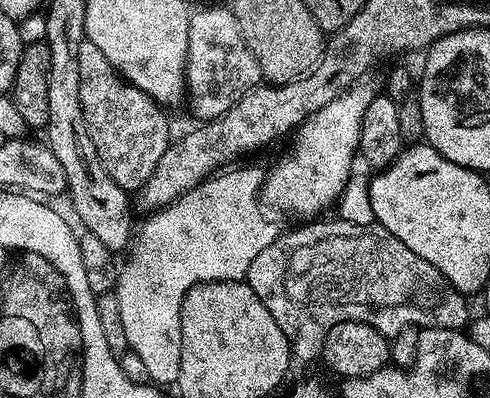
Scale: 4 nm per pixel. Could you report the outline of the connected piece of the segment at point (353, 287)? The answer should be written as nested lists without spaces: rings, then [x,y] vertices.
[[[328,220],[324,225],[316,224],[320,222],[308,222],[305,228],[296,228],[293,232],[277,235],[274,242],[270,242],[270,246],[266,246],[266,250],[262,250],[262,254],[258,254],[258,258],[254,258],[254,262],[250,262],[250,270],[246,277],[246,283],[254,290],[254,294],[258,294],[258,298],[262,298],[262,306],[266,306],[266,310],[270,310],[274,322],[278,322],[278,326],[282,329],[282,334],[286,334],[286,342],[292,347],[292,355],[297,361],[312,360],[321,355],[324,350],[324,336],[330,334],[330,330],[334,326],[338,326],[338,322],[366,322],[366,326],[374,326],[374,330],[381,332],[383,336],[395,338],[403,328],[415,329],[417,326],[424,326],[429,323],[428,320],[428,279],[437,275],[436,268],[430,266],[430,262],[426,262],[422,258],[418,258],[418,254],[414,254],[414,250],[410,250],[410,246],[406,246],[402,242],[398,242],[396,236],[391,236],[389,232],[384,231],[379,226],[371,226],[372,228],[363,228],[360,224],[351,224],[348,220]]]

